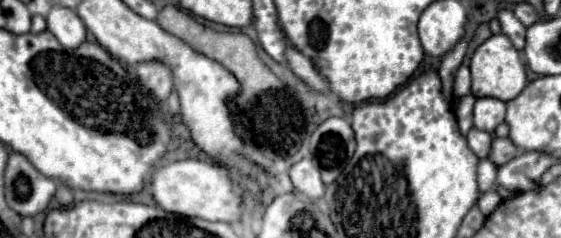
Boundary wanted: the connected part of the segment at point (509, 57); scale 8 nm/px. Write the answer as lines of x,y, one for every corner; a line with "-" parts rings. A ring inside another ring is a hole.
504,34
490,36
484,44
478,46
478,50
470,60
470,72
472,72
472,94
476,98
490,96
502,102
510,102
526,86
526,68
520,60
520,52
512,46
510,38

